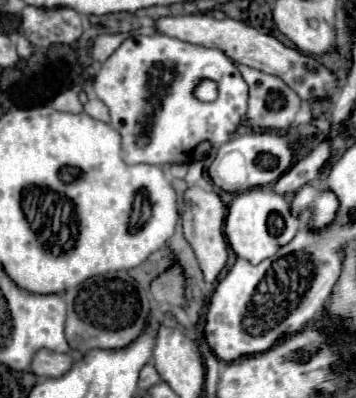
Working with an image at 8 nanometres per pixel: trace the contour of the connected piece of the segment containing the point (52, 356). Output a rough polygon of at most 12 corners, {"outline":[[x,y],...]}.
{"outline":[[40,350],[30,370],[58,378],[74,364],[70,354]]}

